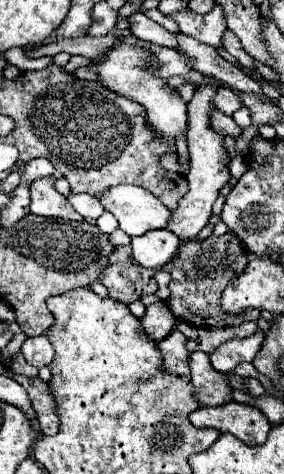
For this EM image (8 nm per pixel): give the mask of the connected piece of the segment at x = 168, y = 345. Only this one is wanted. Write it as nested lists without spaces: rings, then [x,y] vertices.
[[[171,331],[169,337],[165,337],[159,343],[159,349],[163,351],[163,363],[165,363],[165,371],[179,375],[179,377],[187,377],[189,375],[189,351],[185,347],[187,337],[181,331]]]

